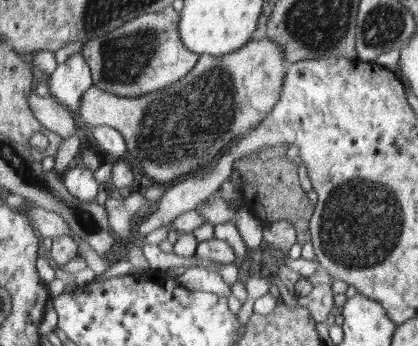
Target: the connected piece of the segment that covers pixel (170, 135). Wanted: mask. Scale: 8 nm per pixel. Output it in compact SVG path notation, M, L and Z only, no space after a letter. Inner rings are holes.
M258 36L236 52L220 57L201 55L198 64L183 80L142 97L119 97L91 86L82 97L78 114L90 129L100 126L116 129L126 141L127 151L140 161L142 169L155 179L156 184L164 187L173 185L185 178L197 177L211 161L218 161L236 141L240 141L240 137L260 125L282 96L286 79L283 58L278 43Z

